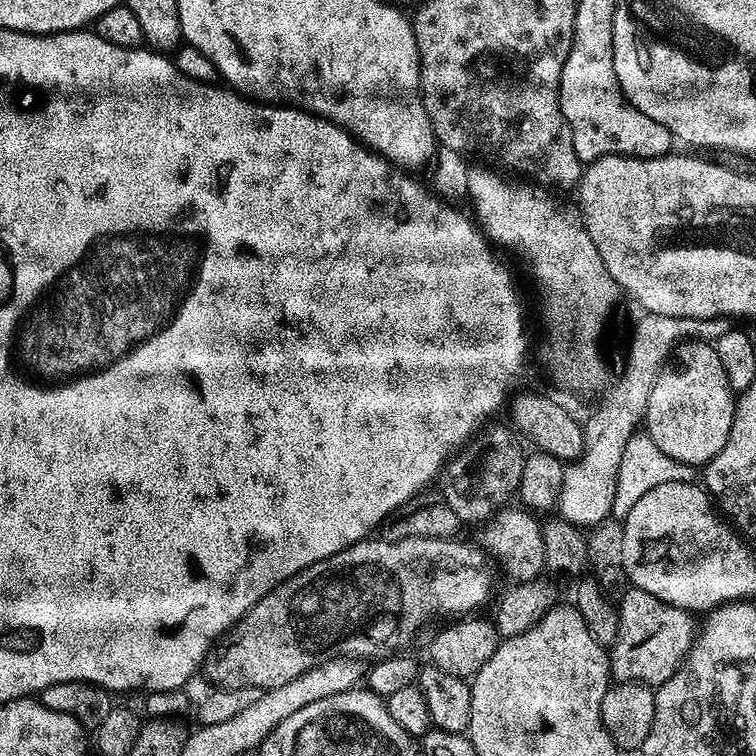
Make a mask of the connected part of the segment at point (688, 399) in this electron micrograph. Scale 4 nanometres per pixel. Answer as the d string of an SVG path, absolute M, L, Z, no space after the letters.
M685 339L675 346L670 359L652 383L644 424L650 438L664 454L680 463L703 466L714 458L714 454L718 454L718 450L722 450L722 446L726 446L735 413L734 393L726 378L726 370L722 370L722 358L718 358L715 347L703 340Z

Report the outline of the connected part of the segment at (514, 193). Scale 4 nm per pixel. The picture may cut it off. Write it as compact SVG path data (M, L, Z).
M471 168L466 172L466 195L472 199L475 223L497 249L513 252L540 287L540 300L544 303L544 364L553 382L580 396L599 393L609 383L610 375L607 362L600 357L596 335L621 290L610 278L598 246L590 242L583 214L573 201L571 204L560 197L563 195L535 182L519 184L488 168Z

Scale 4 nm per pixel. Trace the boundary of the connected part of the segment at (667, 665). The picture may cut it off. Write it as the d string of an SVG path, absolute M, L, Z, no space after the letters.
M629 587L619 597L618 638L610 646L610 676L613 681L659 686L680 668L694 639L693 617L685 609L663 604L646 590Z

